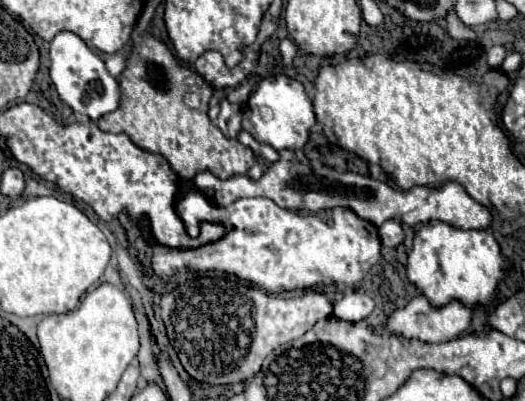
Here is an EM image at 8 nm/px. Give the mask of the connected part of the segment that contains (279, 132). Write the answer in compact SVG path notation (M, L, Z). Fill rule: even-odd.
M271 74L262 78L254 94L250 94L248 102L242 106L242 112L244 112L244 120L242 120L244 130L250 132L258 142L270 144L274 150L282 150L282 148L300 150L308 140L310 126L316 122L312 100L304 92L303 84L284 74Z

